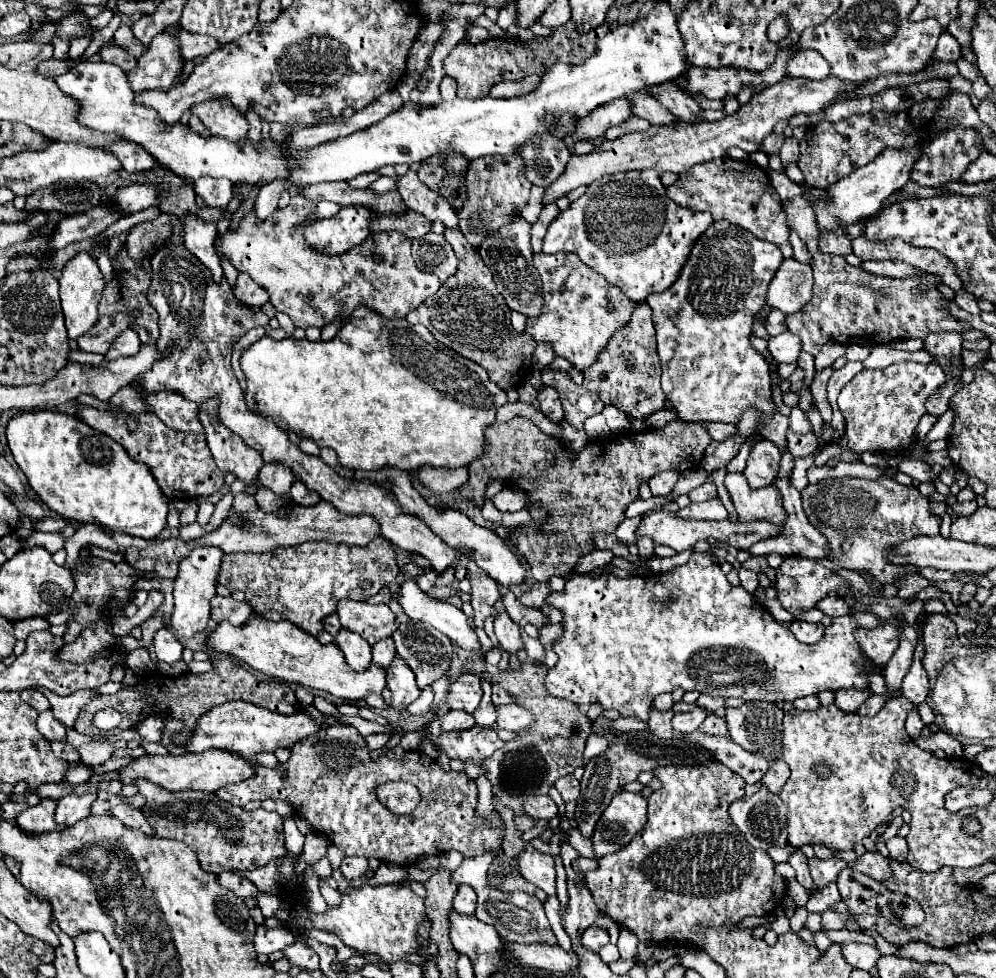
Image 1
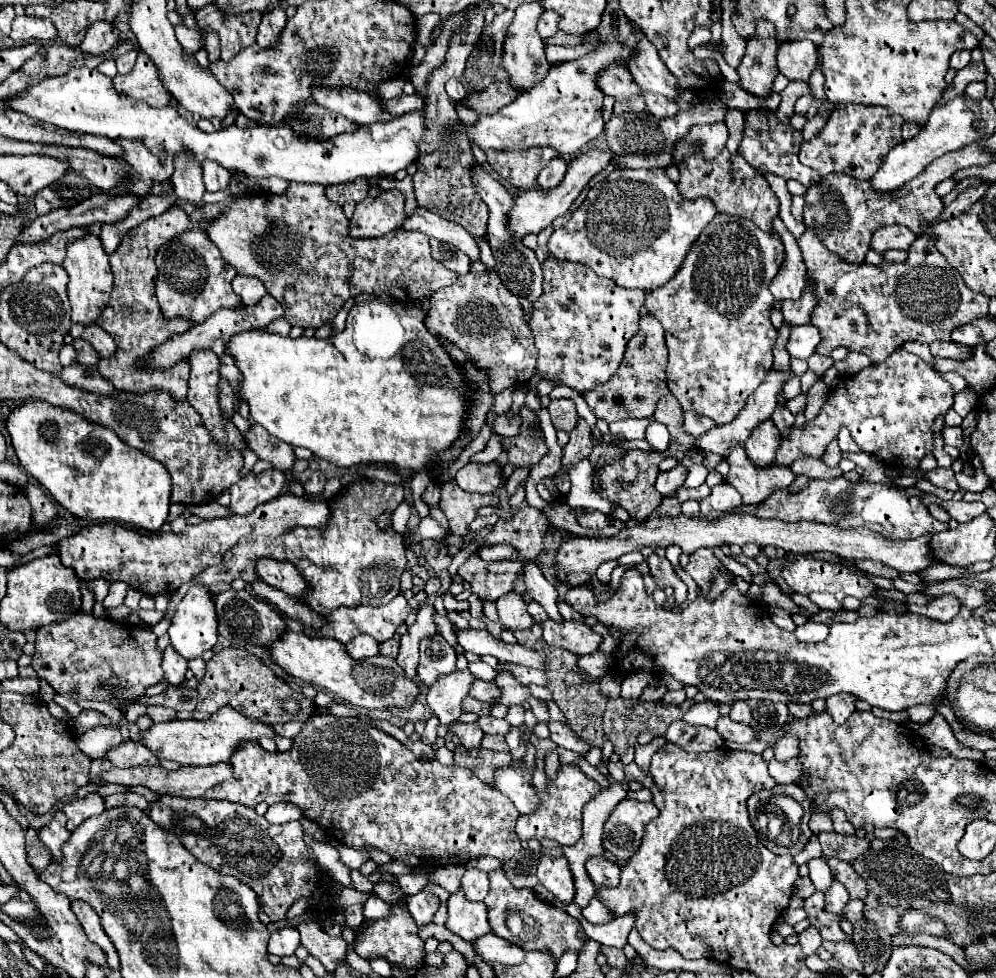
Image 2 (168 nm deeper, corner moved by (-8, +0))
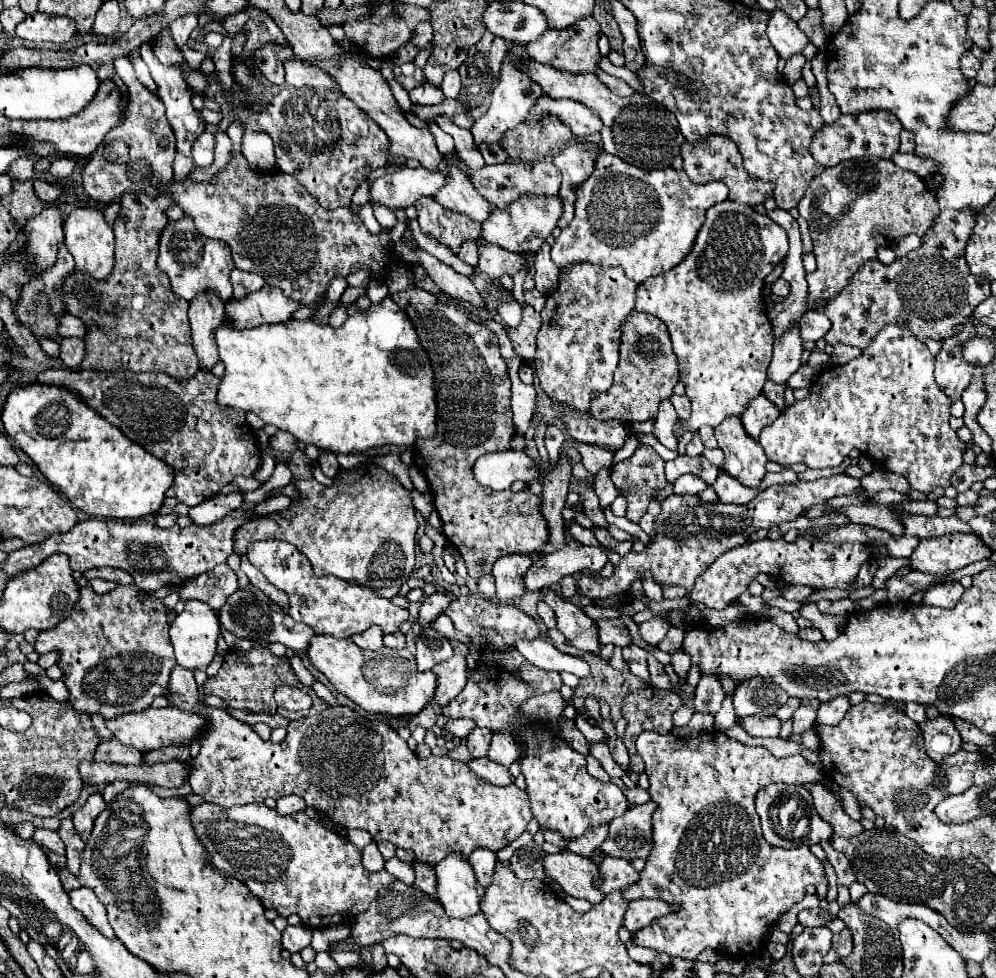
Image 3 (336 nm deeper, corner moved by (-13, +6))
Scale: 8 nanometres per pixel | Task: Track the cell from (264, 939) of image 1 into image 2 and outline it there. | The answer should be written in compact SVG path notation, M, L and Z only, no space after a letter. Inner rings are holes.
M282 928L270 936L268 952L276 956L290 956L300 946L300 934L296 928Z

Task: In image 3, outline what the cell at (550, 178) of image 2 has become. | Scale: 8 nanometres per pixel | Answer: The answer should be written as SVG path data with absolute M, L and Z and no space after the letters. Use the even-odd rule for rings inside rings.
M503 162L495 166L483 166L479 170L469 172L469 180L475 190L495 208L505 210L507 204L519 200L527 194L545 194L557 196L561 186L561 172L551 162Z

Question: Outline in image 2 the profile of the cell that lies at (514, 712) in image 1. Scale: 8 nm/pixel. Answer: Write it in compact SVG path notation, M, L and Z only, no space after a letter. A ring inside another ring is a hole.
M546 720L546 724L548 724L548 730L550 730L550 740L556 742L558 746L568 748L568 750L574 750L574 752L580 752L580 754L586 754L586 752L590 750L582 740L578 740L578 738L570 732L570 728L568 728L564 722Z

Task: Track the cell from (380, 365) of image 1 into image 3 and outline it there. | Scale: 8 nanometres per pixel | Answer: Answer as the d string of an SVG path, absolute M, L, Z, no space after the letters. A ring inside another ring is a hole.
M389 296L381 304L373 304L369 310L361 310L359 314L347 318L345 324L339 328L333 328L329 324L321 326L313 320L295 320L295 318L291 318L289 322L283 322L283 324L263 324L263 326L251 328L251 330L239 330L239 328L233 328L229 322L223 322L215 330L215 342L217 342L217 350L219 350L219 360L225 364L225 374L221 376L221 384L217 388L217 404L221 408L231 406L231 408L239 408L245 412L251 410L265 424L273 424L279 430L293 434L297 440L301 440L305 444L313 444L321 450L333 450L339 454L353 454L353 452L365 452L369 448L377 448L377 446L385 446L385 444L395 444L395 446L403 446L403 448L411 450L417 438L433 438L435 436L435 408L437 408L437 404L435 404L435 390L433 390L433 370L429 366L429 358L427 358L425 350L421 348L421 344L417 340L417 332L411 326L411 320Z

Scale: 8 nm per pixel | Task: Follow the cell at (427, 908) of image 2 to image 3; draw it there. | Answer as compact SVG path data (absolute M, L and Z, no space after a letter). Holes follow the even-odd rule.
M413 860L413 870L415 870L415 886L419 886L425 894L435 896L435 872L431 866L423 864L421 860Z

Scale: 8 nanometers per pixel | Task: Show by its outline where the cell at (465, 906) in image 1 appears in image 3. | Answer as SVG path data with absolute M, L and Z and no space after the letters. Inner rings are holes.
M475 848L469 856L469 862L475 870L475 876L477 876L477 882L487 888L491 884L491 876L493 876L493 868L497 864L497 856L495 852L487 850L487 848Z

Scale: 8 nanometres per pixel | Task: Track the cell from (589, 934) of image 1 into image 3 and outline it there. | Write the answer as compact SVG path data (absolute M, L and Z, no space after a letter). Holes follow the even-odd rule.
M633 900L629 902L623 928L629 932L635 932L643 926L649 926L655 918L661 918L675 910L677 910L675 904L667 904L663 900Z

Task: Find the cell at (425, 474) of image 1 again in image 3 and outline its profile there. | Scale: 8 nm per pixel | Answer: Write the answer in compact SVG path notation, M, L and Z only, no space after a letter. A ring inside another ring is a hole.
M495 452L481 456L475 466L475 480L491 490L507 490L515 480L531 482L541 474L541 466L525 452Z

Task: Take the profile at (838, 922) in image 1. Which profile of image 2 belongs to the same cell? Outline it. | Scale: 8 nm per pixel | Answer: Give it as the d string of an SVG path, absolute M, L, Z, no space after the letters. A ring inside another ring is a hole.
M850 900L848 906L846 906L846 910L844 910L844 916L850 922L858 922L858 920L862 920L862 910L864 910L864 902Z

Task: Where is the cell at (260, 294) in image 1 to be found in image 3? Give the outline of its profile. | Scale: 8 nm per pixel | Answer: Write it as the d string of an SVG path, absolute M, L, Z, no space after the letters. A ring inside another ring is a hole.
M235 268L231 272L231 284L233 284L233 296L231 296L231 300L243 300L247 294L253 294L259 288L263 288L265 280L259 274L243 272L243 270Z

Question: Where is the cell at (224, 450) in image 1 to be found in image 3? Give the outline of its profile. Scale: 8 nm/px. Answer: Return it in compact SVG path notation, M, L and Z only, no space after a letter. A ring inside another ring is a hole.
M199 294L199 298L189 300L189 322L191 322L191 338L193 348L199 356L199 362L205 370L219 362L217 344L215 344L215 328L225 318L225 304L217 294Z

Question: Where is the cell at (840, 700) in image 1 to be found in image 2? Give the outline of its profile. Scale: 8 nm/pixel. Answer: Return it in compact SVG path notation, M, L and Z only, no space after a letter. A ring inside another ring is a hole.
M838 694L838 696L830 696L828 700L828 714L834 718L836 724L844 724L850 714L856 710L856 696L846 696L844 694Z

